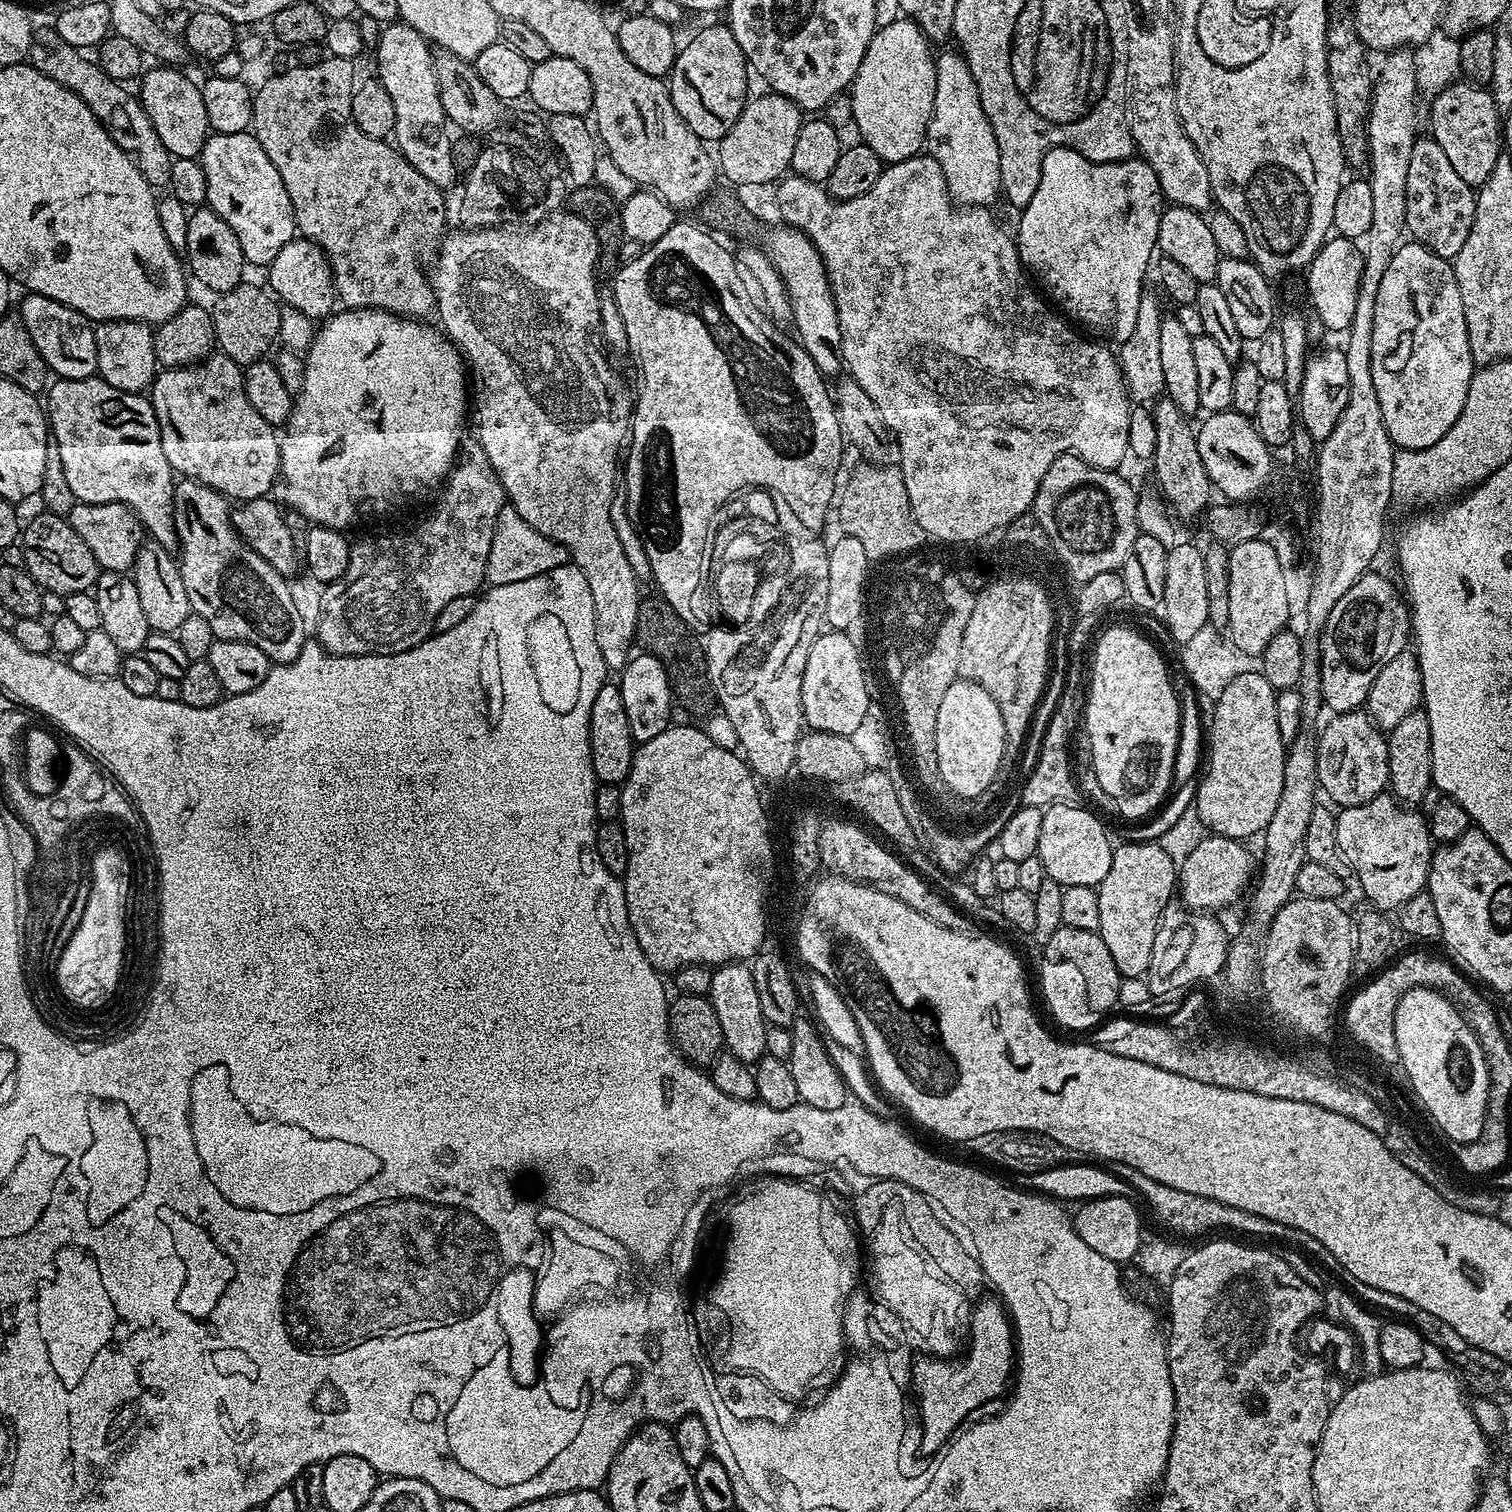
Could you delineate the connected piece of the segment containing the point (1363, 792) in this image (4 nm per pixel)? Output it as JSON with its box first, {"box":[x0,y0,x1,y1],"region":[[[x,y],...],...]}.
{"box":[1316,711,1389,808],"region":[[[1367,711],[1338,712],[1331,717],[1332,721],[1318,732],[1316,741],[1316,779],[1319,787],[1333,800],[1333,805],[1340,808],[1362,806],[1370,798],[1381,795],[1389,787],[1388,783],[1388,742],[1385,733],[1377,728],[1368,716]]]}

